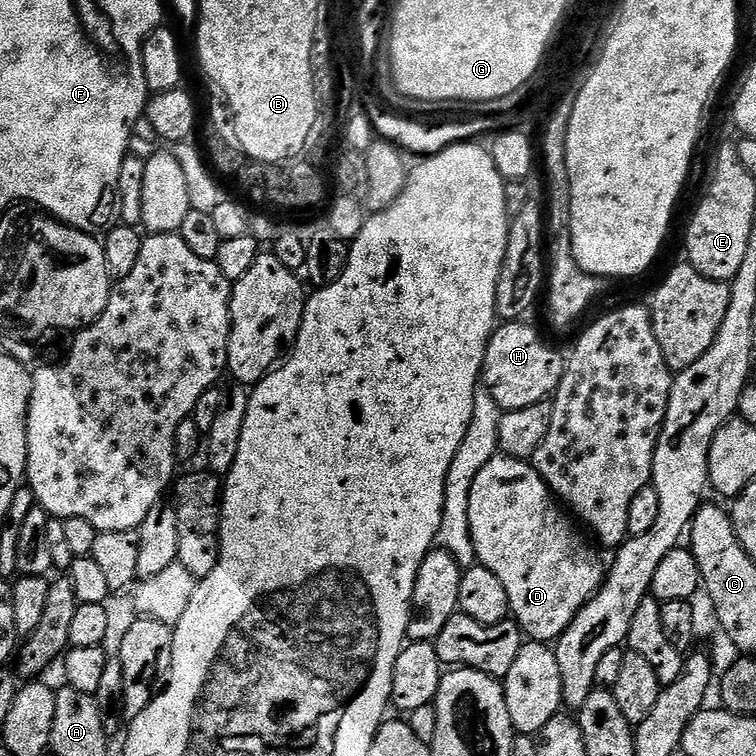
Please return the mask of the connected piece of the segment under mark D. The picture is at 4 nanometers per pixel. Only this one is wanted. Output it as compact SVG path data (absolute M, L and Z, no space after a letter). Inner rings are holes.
M497 454L482 466L482 470L478 470L474 486L470 486L470 534L474 538L478 563L502 581L506 598L510 598L511 619L519 624L521 633L532 642L559 640L578 610L582 610L584 603L599 590L606 575L605 561L600 561L599 554L588 545L589 537L557 503L538 470L526 460Z

